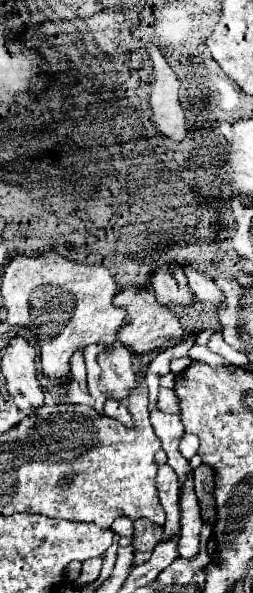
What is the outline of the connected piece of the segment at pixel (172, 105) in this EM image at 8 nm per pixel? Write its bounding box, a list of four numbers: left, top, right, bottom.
[149,46,187,142]

